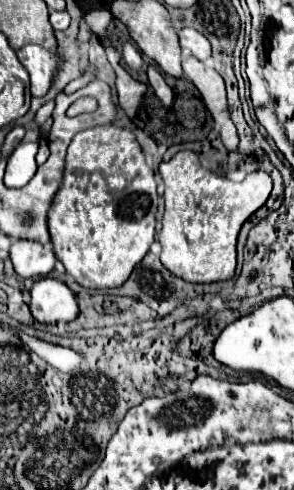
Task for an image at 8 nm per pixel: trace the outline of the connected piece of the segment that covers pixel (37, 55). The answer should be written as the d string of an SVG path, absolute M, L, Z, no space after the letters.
M27 45L17 51L17 57L29 73L31 95L43 97L51 87L53 73L59 69L59 55L53 55L39 45Z

